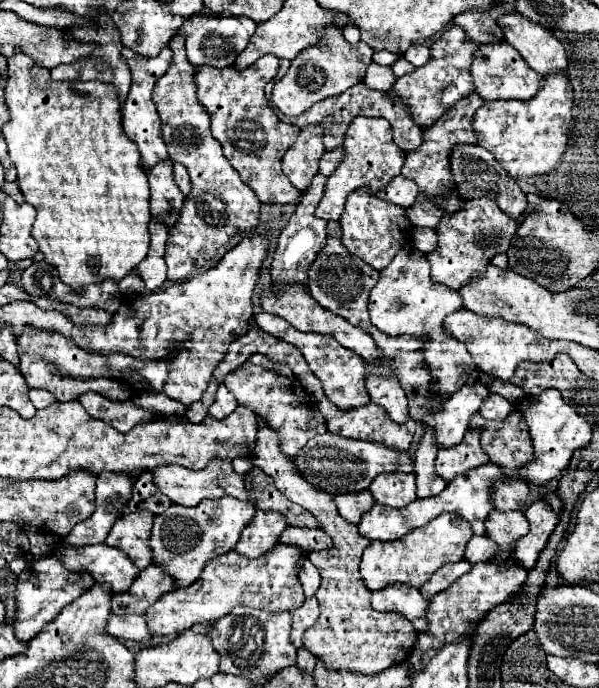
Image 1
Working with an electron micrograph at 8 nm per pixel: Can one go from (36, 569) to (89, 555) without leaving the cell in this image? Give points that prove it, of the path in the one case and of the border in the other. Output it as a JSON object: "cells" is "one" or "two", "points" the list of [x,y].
{"cells":"two","points":[[55,553],[59,555],[60,561],[63,563],[64,569],[70,570],[72,573],[77,574],[90,574],[92,581],[94,581],[94,583]]}

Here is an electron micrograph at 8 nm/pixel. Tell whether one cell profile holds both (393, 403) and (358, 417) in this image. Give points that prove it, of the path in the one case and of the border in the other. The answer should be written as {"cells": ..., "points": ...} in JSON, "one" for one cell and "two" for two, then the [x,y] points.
{"cells":"two","points":[[371,401],[383,406],[391,420],[394,420],[397,424],[404,424],[410,417]]}

